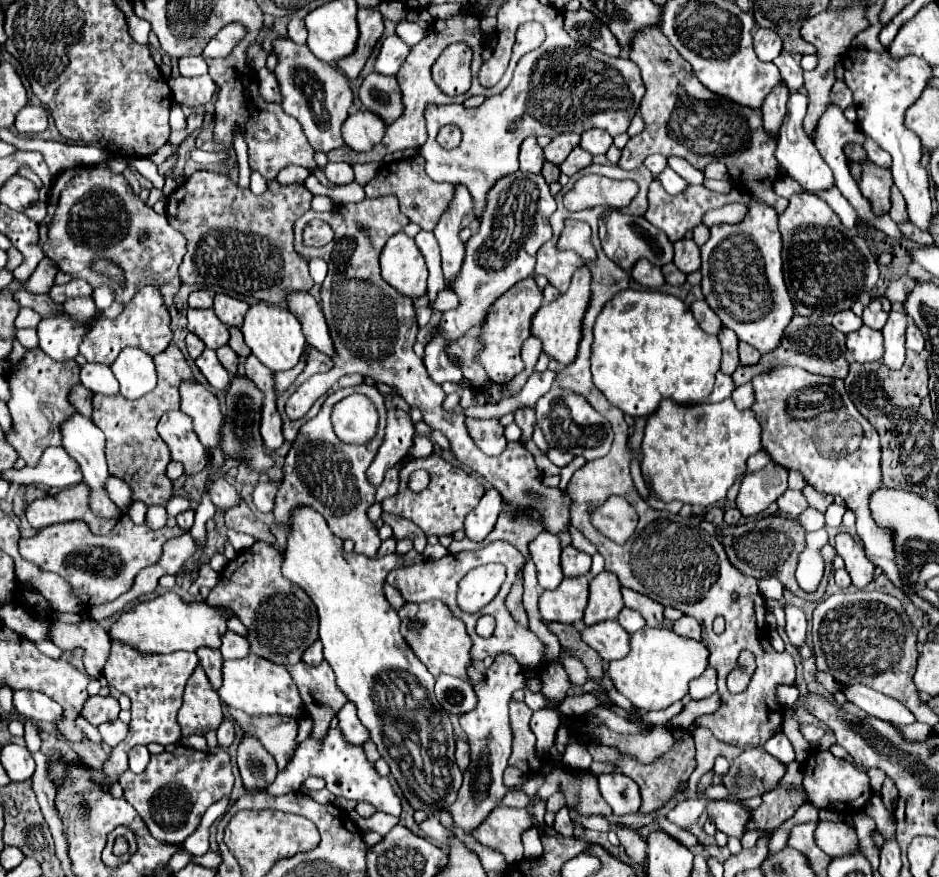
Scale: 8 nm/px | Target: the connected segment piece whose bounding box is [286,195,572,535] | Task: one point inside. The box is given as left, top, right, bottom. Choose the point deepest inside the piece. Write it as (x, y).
(370, 324)

